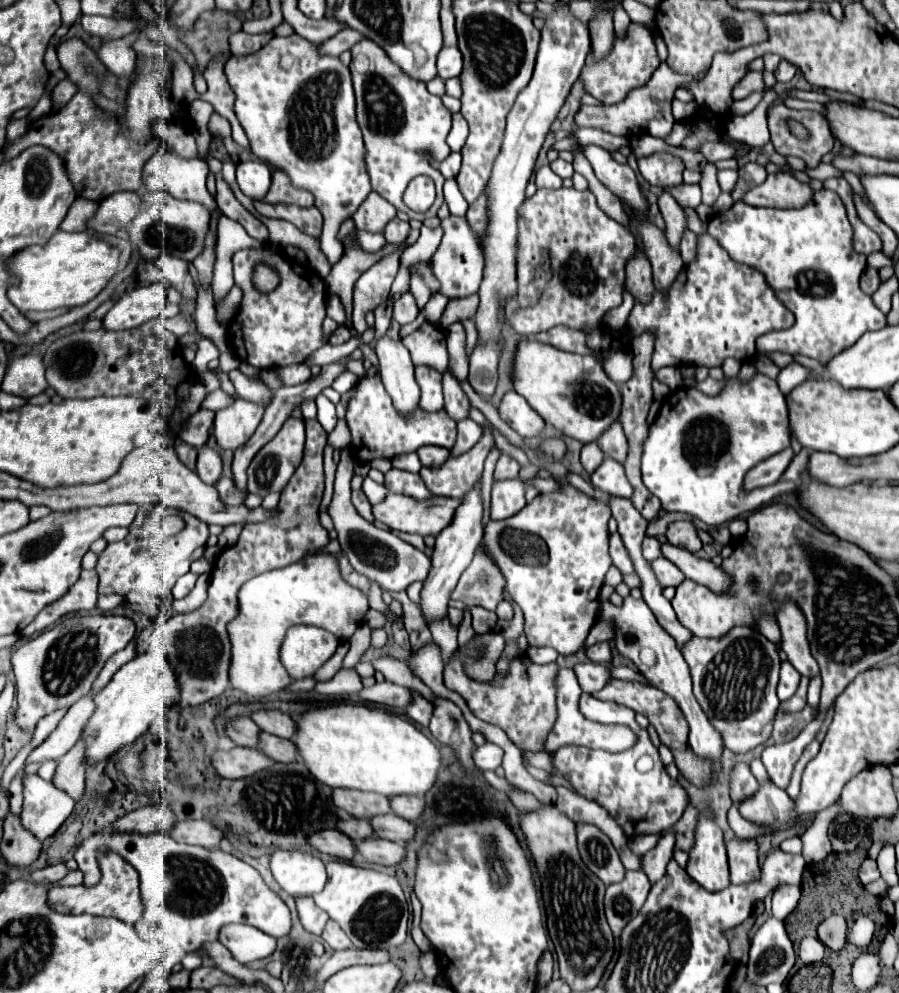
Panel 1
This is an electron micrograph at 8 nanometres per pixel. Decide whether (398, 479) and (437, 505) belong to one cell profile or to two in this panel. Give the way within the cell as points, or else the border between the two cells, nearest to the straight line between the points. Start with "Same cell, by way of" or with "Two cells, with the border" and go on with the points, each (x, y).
Two cells, with the border (389, 491), (393, 492), (394, 494), (409, 496), (410, 498), (413, 498), (417, 501), (429, 500), (430, 498), (432, 498), (432, 496), (435, 495)

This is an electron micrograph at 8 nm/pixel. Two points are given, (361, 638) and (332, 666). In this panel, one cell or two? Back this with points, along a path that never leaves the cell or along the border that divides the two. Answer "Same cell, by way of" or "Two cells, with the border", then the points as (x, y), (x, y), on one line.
Two cells, with the border (341, 670), (344, 658), (346, 657), (348, 650), (350, 649), (349, 642)

